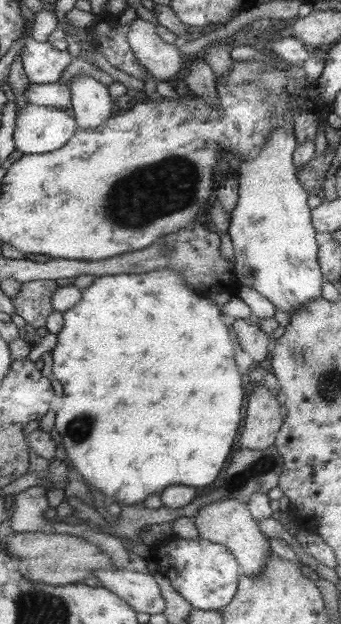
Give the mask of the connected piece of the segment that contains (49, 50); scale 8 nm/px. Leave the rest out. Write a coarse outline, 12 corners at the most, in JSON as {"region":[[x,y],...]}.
{"region":[[30,37],[22,61],[32,84],[56,83],[74,61]]}

